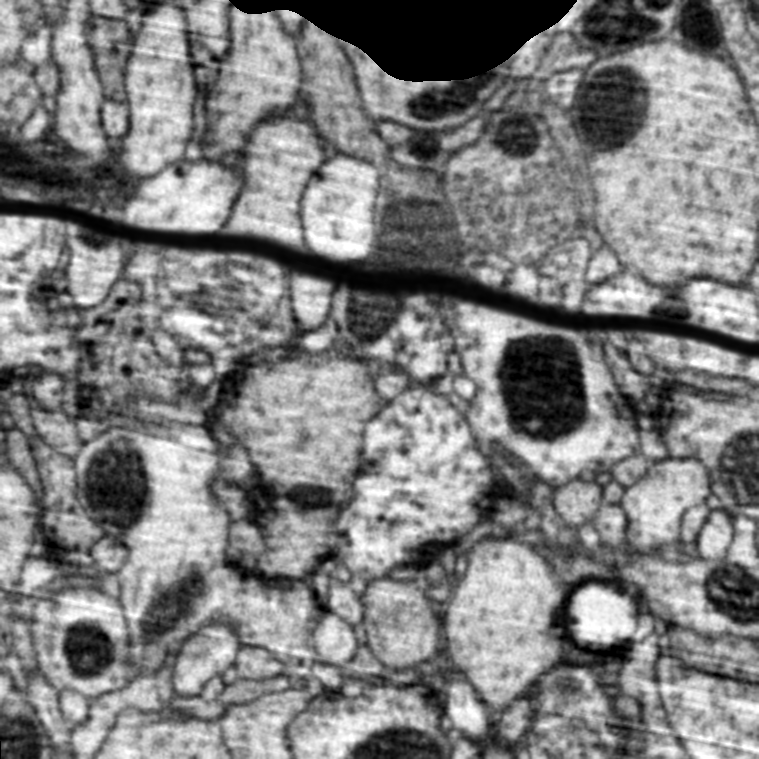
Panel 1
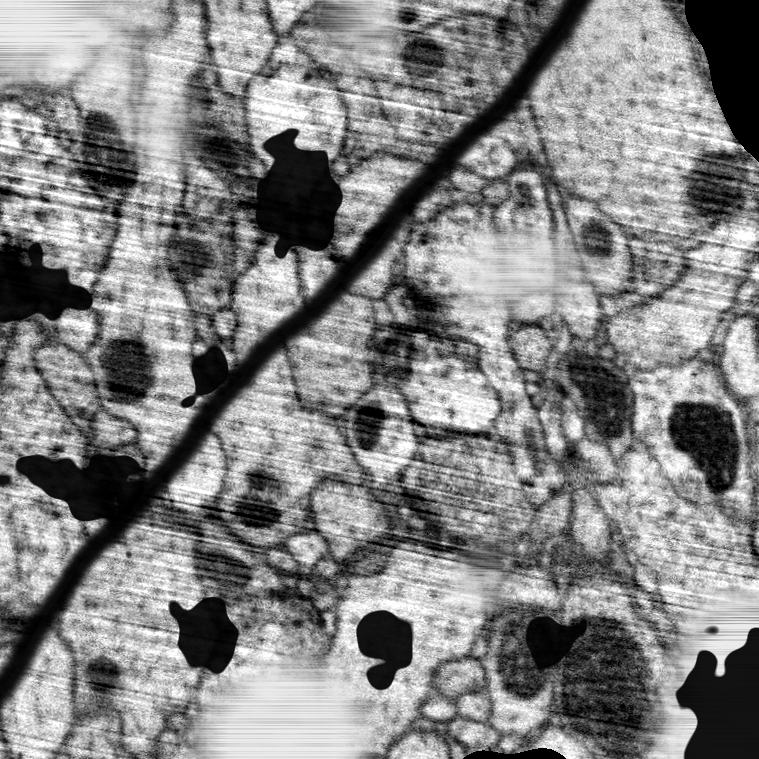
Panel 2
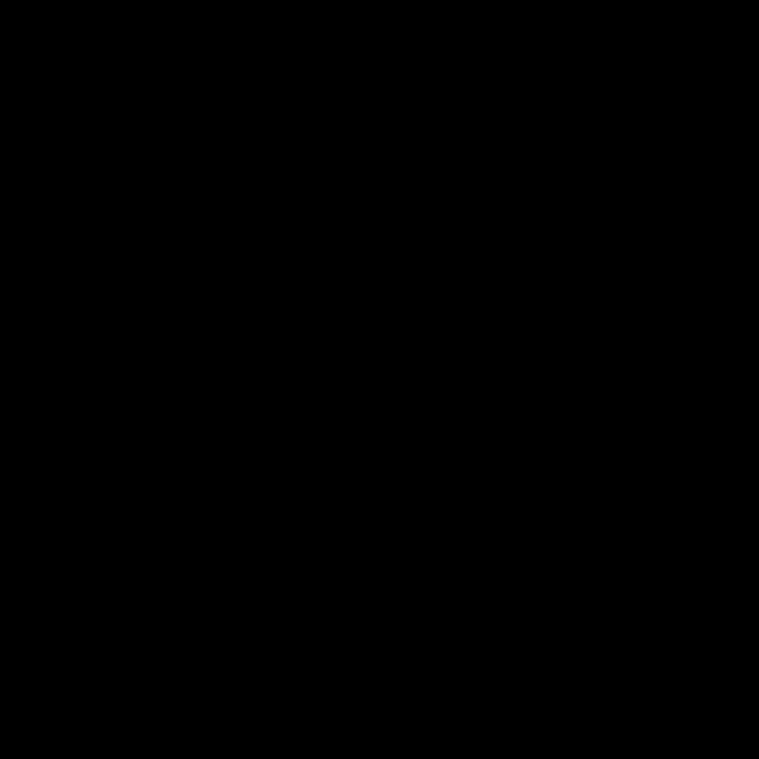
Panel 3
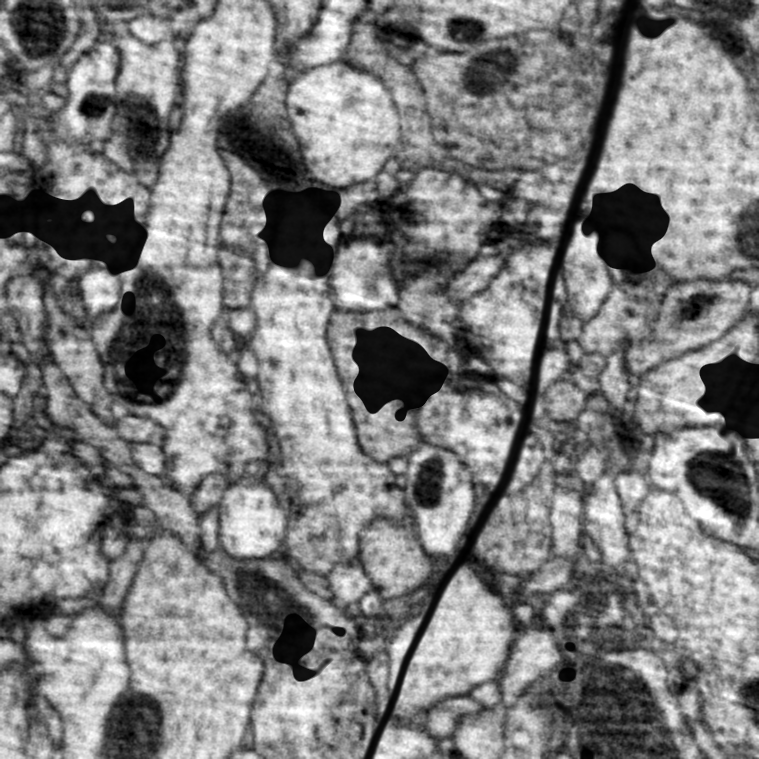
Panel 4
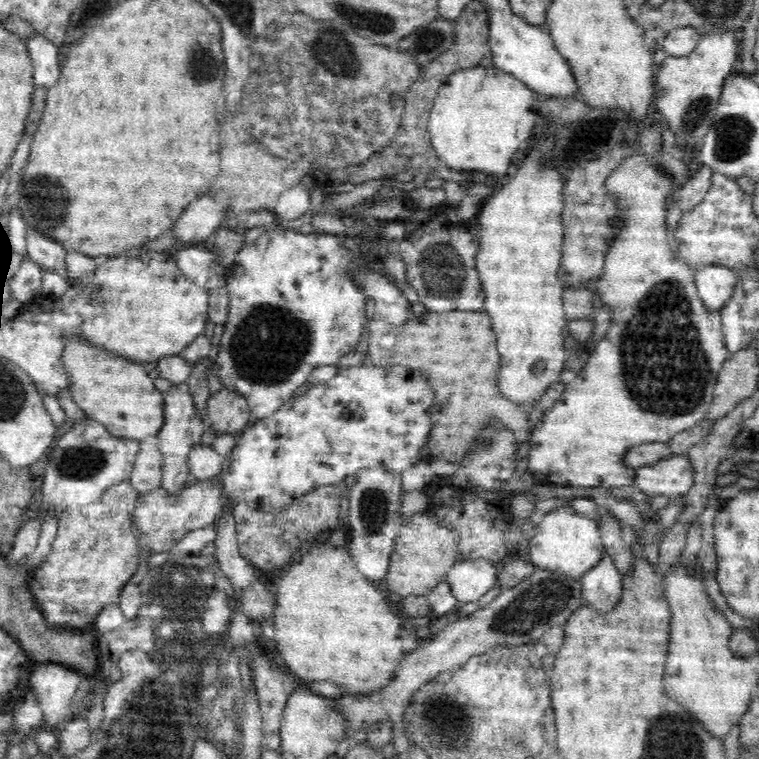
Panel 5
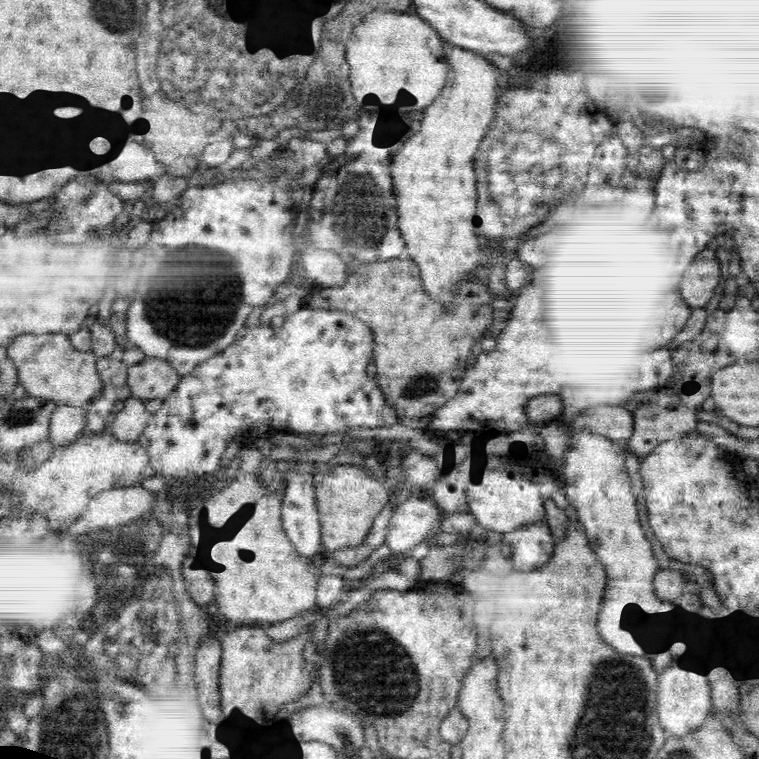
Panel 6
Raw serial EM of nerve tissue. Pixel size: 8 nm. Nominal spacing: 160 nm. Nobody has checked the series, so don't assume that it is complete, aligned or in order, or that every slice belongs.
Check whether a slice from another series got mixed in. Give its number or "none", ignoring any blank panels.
none

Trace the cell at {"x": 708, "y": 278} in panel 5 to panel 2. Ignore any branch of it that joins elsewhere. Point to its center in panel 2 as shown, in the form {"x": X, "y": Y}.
{"x": 77, "y": 327}

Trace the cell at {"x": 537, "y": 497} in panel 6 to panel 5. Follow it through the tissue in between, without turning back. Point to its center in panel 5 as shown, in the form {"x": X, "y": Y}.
{"x": 564, "y": 543}

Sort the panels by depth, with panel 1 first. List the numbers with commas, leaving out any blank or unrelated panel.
1, 6, 5, 4, 2

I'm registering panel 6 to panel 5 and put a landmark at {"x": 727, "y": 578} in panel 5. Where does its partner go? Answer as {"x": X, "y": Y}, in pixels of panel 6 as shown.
{"x": 653, "y": 518}

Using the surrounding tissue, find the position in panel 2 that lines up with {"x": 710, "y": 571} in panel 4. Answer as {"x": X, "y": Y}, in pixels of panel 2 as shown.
{"x": 692, "y": 529}

